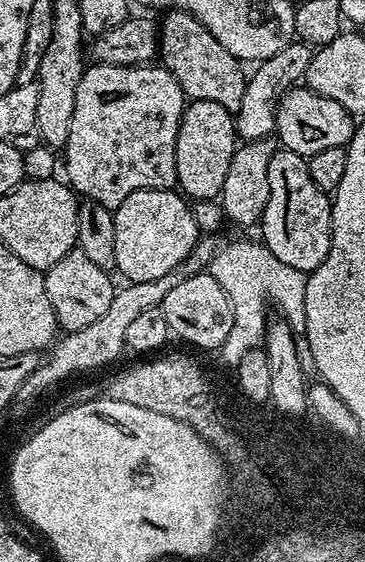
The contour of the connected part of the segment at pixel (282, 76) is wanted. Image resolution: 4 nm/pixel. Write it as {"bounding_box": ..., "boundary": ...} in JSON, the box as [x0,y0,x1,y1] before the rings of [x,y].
{"bounding_box":[235,40,314,142],"boundary":[[[294,40],[279,55],[271,55],[271,59],[260,62],[254,73],[248,74],[243,91],[243,103],[235,111],[235,124],[238,138],[242,142],[258,141],[264,137],[273,137],[277,128],[277,104],[281,102],[281,94],[304,82],[307,63],[311,63],[314,50],[304,41]]]}

